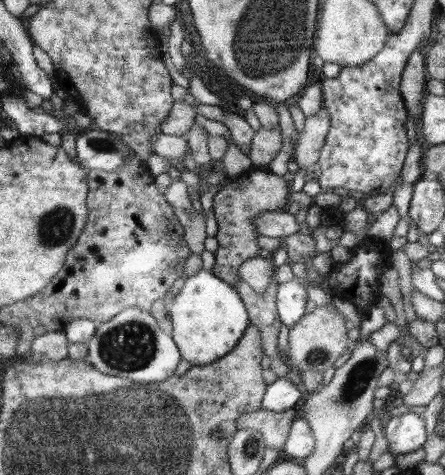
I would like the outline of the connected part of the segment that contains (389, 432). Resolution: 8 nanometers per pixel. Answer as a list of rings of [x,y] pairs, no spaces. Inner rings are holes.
[[[414,412],[393,416],[383,432],[388,441],[388,452],[394,458],[422,447],[427,436],[423,416]]]

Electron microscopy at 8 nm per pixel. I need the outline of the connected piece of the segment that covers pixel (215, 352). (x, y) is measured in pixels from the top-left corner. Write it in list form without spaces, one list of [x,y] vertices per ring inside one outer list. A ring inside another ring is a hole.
[[[200,270],[186,280],[186,284],[178,295],[168,303],[167,313],[172,322],[172,338],[178,345],[182,358],[190,362],[190,366],[204,365],[227,355],[236,346],[242,334],[249,328],[250,320],[247,307],[242,297],[230,284],[217,278],[212,270]]]

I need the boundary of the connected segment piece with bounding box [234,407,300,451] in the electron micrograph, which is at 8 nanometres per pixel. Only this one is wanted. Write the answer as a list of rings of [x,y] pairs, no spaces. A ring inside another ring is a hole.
[[[292,407],[284,412],[270,412],[262,408],[240,413],[234,421],[238,430],[254,430],[262,433],[267,448],[283,450],[292,428],[292,421],[299,417],[299,408]]]

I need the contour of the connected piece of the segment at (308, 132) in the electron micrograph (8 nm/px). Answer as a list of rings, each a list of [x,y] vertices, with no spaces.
[[[324,106],[315,117],[307,117],[304,121],[304,131],[298,134],[292,160],[307,173],[315,171],[320,149],[324,146],[330,126],[330,113]]]

